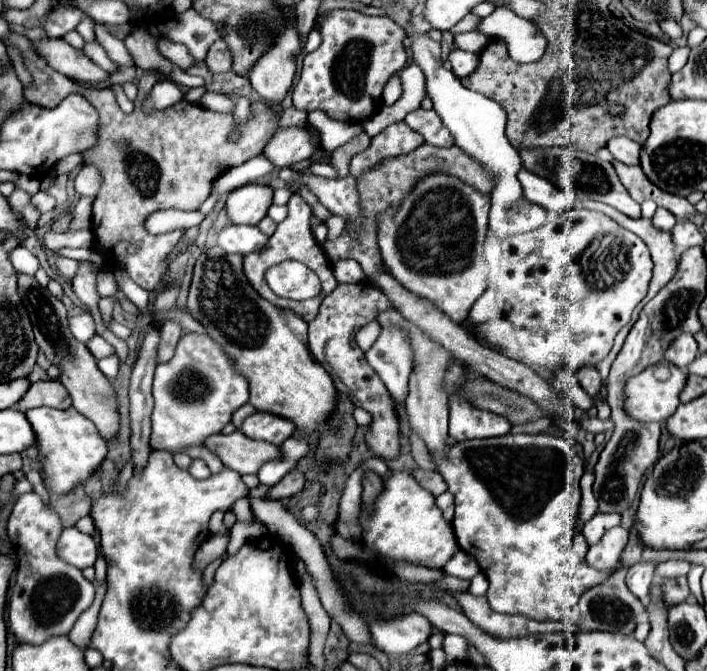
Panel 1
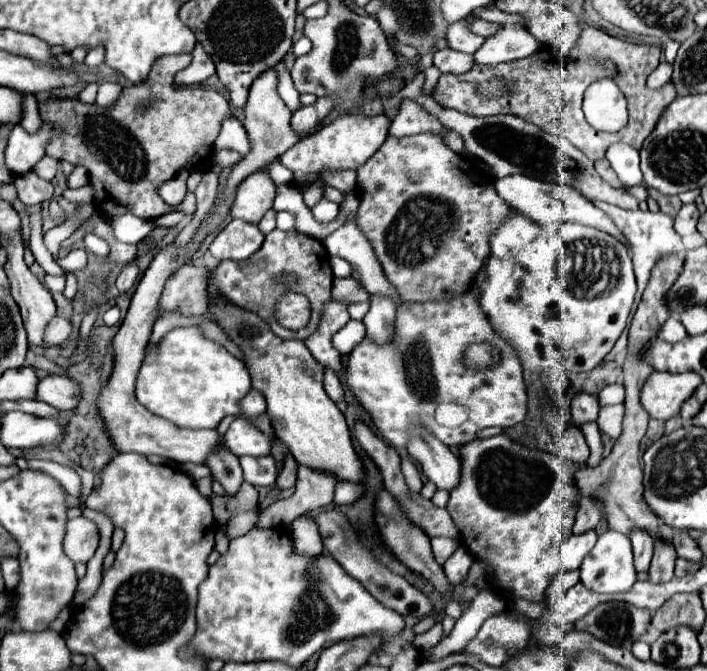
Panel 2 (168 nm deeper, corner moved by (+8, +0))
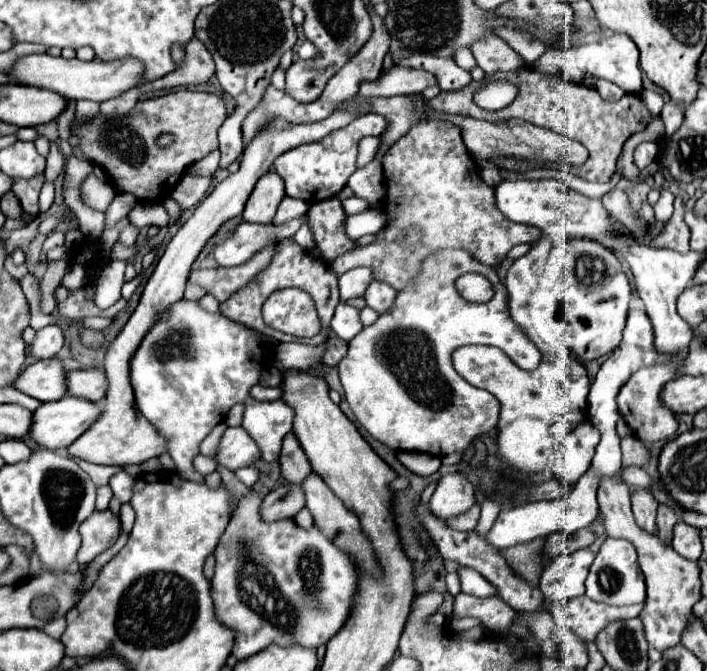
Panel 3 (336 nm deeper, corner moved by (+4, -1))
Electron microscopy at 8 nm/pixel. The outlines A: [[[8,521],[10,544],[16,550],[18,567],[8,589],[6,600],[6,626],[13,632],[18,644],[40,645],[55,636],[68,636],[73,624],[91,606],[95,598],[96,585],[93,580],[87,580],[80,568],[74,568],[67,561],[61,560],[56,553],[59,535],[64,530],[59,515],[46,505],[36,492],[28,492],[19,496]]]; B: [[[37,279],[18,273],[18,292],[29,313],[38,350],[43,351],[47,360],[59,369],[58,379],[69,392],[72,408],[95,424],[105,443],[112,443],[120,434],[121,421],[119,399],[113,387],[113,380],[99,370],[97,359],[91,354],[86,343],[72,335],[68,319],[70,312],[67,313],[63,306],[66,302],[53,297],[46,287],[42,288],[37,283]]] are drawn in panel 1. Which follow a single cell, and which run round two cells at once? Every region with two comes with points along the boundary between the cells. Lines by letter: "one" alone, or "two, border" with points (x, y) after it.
A: one
B: one

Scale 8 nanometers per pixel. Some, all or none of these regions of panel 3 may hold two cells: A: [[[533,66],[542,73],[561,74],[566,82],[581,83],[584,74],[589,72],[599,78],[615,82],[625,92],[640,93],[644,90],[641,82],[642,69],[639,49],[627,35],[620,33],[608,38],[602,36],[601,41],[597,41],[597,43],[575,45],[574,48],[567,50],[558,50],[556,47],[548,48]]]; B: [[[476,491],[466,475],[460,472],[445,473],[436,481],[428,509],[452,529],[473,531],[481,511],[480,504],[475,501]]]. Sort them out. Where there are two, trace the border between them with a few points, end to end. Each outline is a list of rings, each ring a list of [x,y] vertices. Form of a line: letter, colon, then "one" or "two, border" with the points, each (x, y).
A: one
B: two, border (475, 501), (465, 511), (449, 516), (444, 521)

